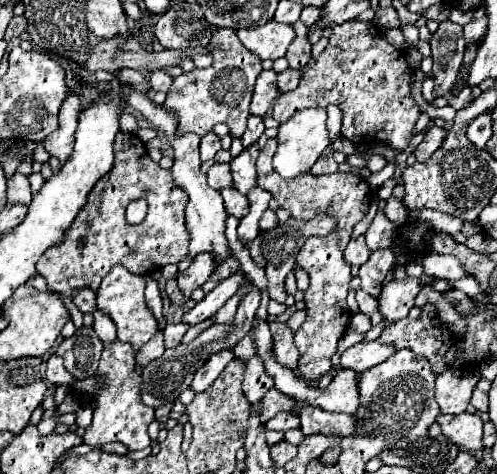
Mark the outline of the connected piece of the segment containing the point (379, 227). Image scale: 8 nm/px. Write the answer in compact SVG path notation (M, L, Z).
M380 201L378 203L378 213L374 217L374 223L366 231L366 245L370 247L370 251L382 249L382 247L390 247L390 243L396 239L398 227L392 221L386 219L384 207L386 207L386 201Z

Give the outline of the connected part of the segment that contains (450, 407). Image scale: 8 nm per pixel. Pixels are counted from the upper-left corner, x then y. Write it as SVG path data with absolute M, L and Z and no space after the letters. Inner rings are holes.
M448 369L436 379L436 401L442 413L460 415L466 411L472 389L480 379L480 371L468 369Z

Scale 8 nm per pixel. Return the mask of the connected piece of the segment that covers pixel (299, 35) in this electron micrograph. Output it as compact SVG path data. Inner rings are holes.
M296 21L294 25L294 31L296 31L296 39L294 43L288 47L288 53L286 53L286 59L288 59L288 65L292 69L304 69L304 65L310 61L310 41L308 41L308 27L304 27L302 21Z

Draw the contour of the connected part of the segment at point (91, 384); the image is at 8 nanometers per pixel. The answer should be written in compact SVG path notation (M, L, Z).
M114 341L112 345L106 345L102 351L102 359L100 359L100 367L96 375L104 375L104 383L96 383L94 379L86 379L82 383L74 383L72 375L64 369L62 359L58 355L52 355L46 363L46 379L54 385L68 385L74 391L78 391L82 397L92 397L92 401L96 403L94 409L94 419L88 427L88 431L84 433L84 443L98 447L102 443L114 443L120 441L124 443L130 451L136 449L146 449L152 441L148 437L148 425L154 421L154 409L146 407L140 401L138 395L138 373L136 369L136 351L132 349L132 345L128 343L120 343Z

